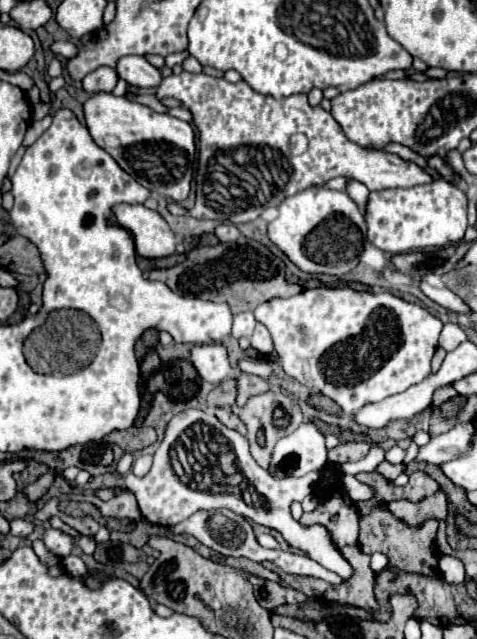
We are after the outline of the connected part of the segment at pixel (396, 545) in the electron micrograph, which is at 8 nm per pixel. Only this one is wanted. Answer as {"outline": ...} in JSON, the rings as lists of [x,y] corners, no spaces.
{"outline":[[[375,508],[371,514],[361,516],[361,534],[359,534],[359,548],[365,554],[381,552],[389,558],[389,570],[399,574],[437,574],[439,572],[439,558],[435,550],[435,534],[439,522],[435,518],[425,520],[419,528],[409,526],[395,518],[387,508]]]}

